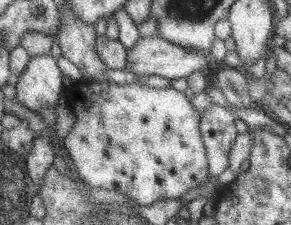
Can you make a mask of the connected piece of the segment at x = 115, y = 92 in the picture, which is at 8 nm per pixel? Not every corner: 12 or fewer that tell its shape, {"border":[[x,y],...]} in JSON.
{"border":[[77,81],[63,144],[139,206],[208,177],[177,87]]}

